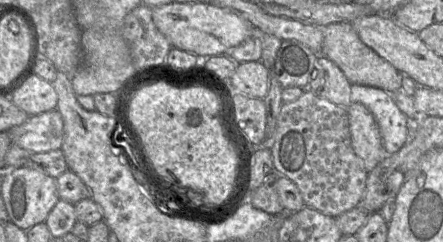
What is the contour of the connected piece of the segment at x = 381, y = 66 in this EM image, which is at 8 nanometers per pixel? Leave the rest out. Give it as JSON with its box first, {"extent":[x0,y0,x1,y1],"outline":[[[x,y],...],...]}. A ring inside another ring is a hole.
{"extent":[320,22,406,93],"outline":[[[351,22],[330,24],[323,28],[323,34],[324,40],[320,55],[334,62],[351,84],[376,87],[389,93],[402,88],[402,77],[406,75],[400,73],[392,64],[365,45]]]}

